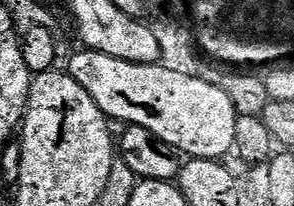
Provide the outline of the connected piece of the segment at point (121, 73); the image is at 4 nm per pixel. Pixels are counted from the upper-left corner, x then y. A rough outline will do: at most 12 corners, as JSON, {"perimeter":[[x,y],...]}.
{"perimeter":[[74,51],[108,119],[186,157],[233,152],[237,108],[160,63]]}

